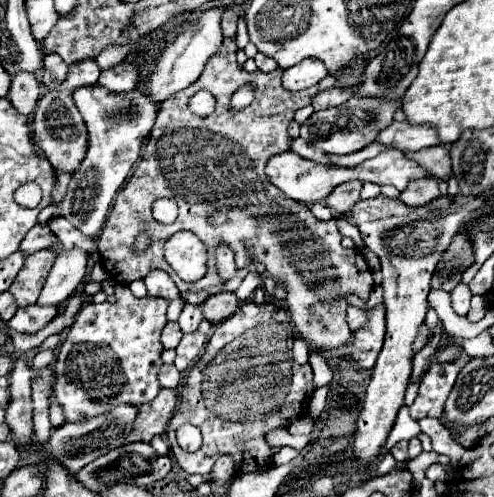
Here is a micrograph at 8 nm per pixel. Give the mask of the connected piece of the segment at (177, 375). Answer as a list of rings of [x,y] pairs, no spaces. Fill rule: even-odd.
[[[163,364],[159,368],[159,384],[161,388],[177,388],[181,380],[181,372],[173,364]]]

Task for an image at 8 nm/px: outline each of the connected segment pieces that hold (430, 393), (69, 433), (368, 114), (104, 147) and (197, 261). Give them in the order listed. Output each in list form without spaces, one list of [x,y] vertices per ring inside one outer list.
[[[465,354],[465,358],[461,358],[461,362],[453,362],[453,366],[437,366],[437,364],[433,364],[433,366],[425,372],[425,376],[423,376],[423,386],[421,386],[421,392],[419,392],[419,418],[415,418],[415,420],[427,418],[427,416],[429,416],[429,418],[441,418],[445,400],[447,400],[447,396],[449,396],[449,392],[451,392],[451,388],[453,388],[453,384],[455,384],[455,378],[457,378],[459,370],[461,370],[469,360],[471,360],[471,358]]]
[[[119,404],[107,414],[99,414],[93,418],[83,418],[73,424],[65,424],[61,428],[53,428],[53,434],[49,438],[49,452],[63,464],[71,474],[79,472],[83,466],[93,462],[95,458],[107,454],[109,450],[115,450],[125,444],[125,438],[131,434],[135,418],[139,408],[133,404]]]
[[[353,96],[341,106],[315,112],[301,126],[301,138],[313,142],[317,148],[325,150],[327,154],[353,154],[353,152],[369,146],[371,142],[375,142],[379,132],[385,130],[393,122],[393,114],[399,108],[401,108],[401,100]]]
[[[99,84],[77,88],[73,92],[73,102],[87,124],[91,140],[79,172],[75,172],[69,182],[65,198],[55,206],[71,206],[65,218],[83,234],[95,236],[107,220],[107,212],[113,204],[115,194],[131,176],[131,170],[139,160],[139,150],[145,138],[151,134],[159,106],[141,90],[117,94],[101,88]]]
[[[177,232],[165,244],[165,260],[186,282],[195,282],[207,272],[207,246],[193,232]]]

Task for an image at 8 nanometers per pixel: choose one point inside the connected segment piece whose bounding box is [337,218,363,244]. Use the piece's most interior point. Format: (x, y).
(347, 229)

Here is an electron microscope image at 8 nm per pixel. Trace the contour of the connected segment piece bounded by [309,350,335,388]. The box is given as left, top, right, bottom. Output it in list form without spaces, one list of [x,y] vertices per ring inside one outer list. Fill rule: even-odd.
[[[313,350],[311,352],[311,358],[309,358],[309,364],[313,366],[313,372],[315,372],[315,378],[313,378],[313,382],[315,382],[315,386],[317,388],[321,388],[321,386],[325,386],[325,384],[329,384],[331,382],[331,378],[333,378],[333,368],[327,364],[327,360],[317,352],[317,350]]]

